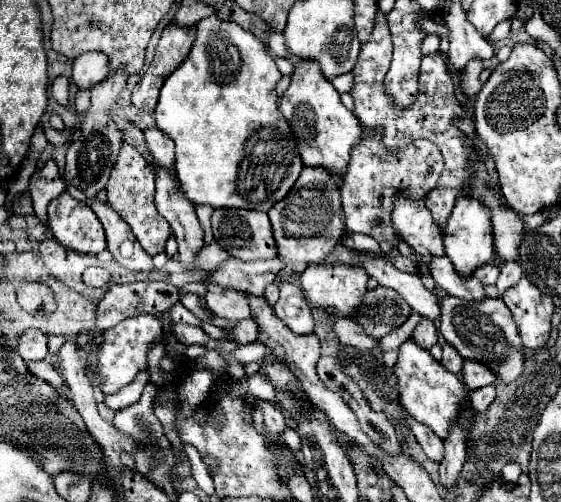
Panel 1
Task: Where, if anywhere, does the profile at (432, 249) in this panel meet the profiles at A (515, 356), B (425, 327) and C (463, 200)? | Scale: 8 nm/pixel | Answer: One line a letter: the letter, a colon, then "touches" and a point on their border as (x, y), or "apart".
A: touches (415, 252)
B: apart
C: touches (442, 242)

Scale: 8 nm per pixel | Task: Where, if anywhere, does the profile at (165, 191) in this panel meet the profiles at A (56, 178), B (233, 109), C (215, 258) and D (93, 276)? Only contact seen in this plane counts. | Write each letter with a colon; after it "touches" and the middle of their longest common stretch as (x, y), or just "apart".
A: apart
B: touches (182, 191)
C: touches (196, 254)
D: apart

